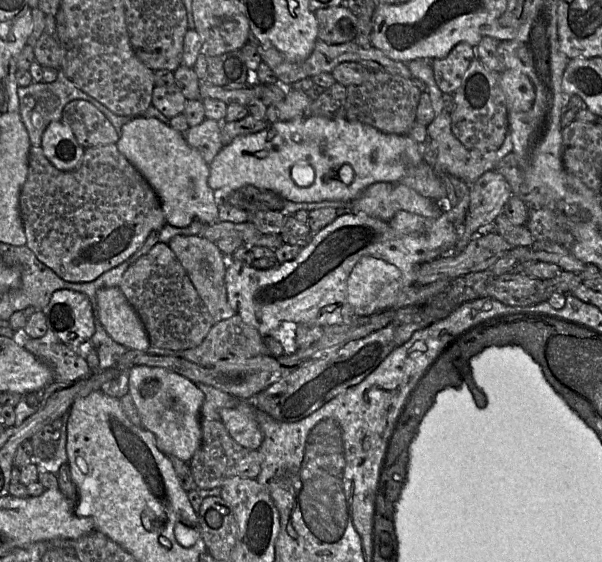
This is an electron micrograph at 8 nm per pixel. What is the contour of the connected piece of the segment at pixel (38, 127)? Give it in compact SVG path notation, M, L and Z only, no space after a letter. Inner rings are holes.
M61 69L58 70L57 79L52 83L45 82L32 82L26 87L18 87L17 90L19 98L20 115L25 125L31 145L40 146L42 135L47 126L53 121L61 121L62 113L65 105L73 100L85 100L94 105L100 110L105 117L114 126L116 132L121 134L122 127L135 117L138 116L120 116L110 111L104 104L100 103L95 98L91 97L77 86L66 76L65 72Z

